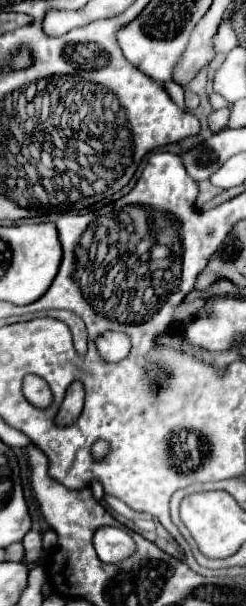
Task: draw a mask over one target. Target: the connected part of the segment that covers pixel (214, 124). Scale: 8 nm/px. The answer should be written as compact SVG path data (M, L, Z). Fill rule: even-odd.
M220 108L220 110L214 110L210 116L208 116L208 126L212 132L218 132L222 128L228 126L228 114L230 110L228 108Z

